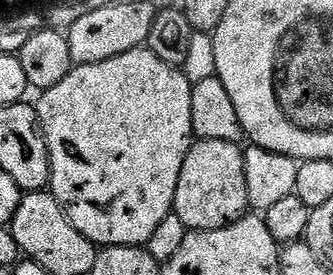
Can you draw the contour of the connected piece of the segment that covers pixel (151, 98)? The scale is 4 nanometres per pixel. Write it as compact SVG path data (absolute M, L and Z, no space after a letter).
M142 46L131 50L127 54L119 54L119 58L107 58L107 62L94 64L78 64L59 82L59 86L51 86L40 93L41 101L36 101L37 117L41 123L41 132L45 135L47 150L49 151L49 178L53 196L65 208L70 222L93 244L98 246L145 246L148 245L151 234L163 218L167 218L173 211L175 190L179 186L179 174L183 170L183 162L187 158L190 148L195 143L193 127L191 126L191 90L190 84L181 68L173 68L163 58L155 58L155 54L148 47Z

